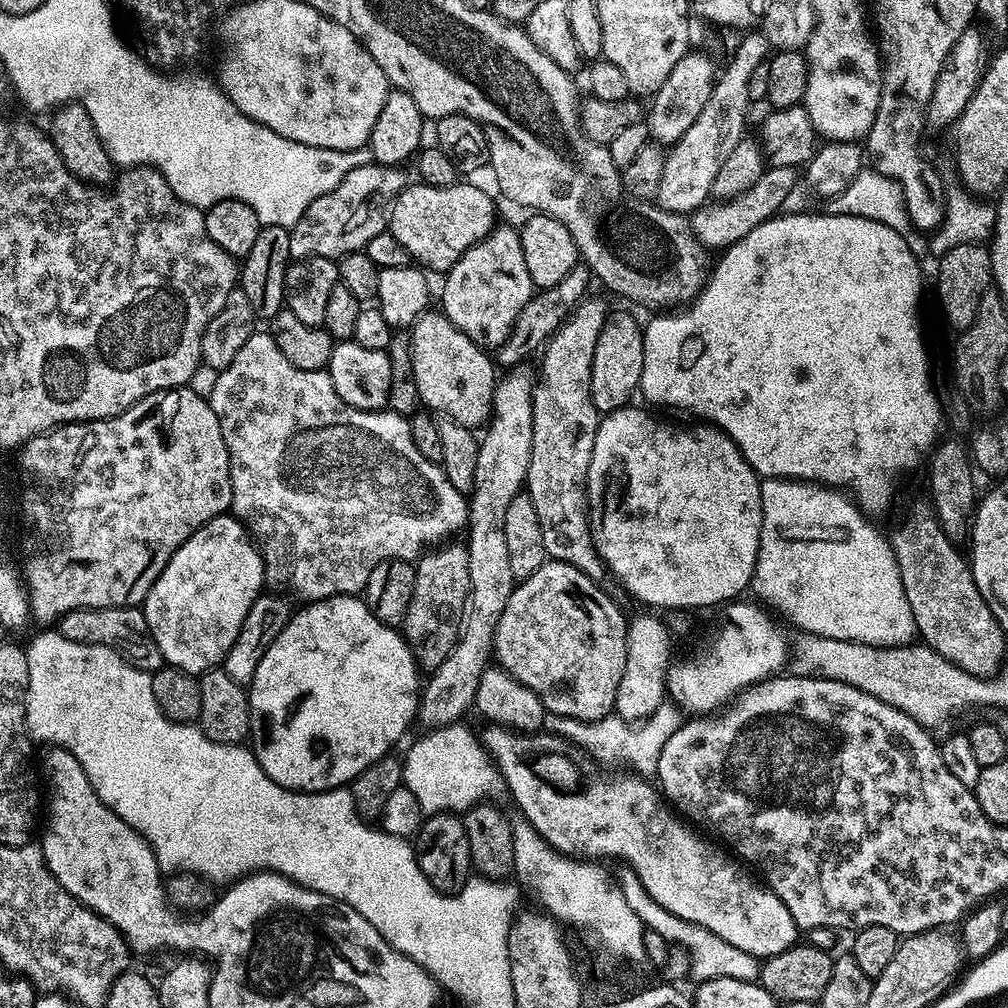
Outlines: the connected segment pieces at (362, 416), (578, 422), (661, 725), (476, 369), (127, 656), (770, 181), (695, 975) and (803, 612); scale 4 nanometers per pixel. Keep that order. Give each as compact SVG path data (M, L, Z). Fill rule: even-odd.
M256 330L252 336L248 338L245 345L242 346L234 360L230 362L227 369L220 372L218 382L214 386L210 403L214 414L218 418L218 422L222 426L222 438L226 442L226 450L228 451L228 461L230 462L230 482L232 483L232 506L230 509L231 515L235 516L245 528L248 529L253 541L260 549L260 555L264 557L264 578L265 581L273 589L288 590L284 588L293 588L296 592L301 592L302 595L308 596L309 601L324 600L328 596L346 596L349 594L363 593L364 588L368 585L370 574L374 570L374 566L378 566L378 562L386 562L387 560L410 560L415 561L429 546L435 545L437 542L443 541L451 532L456 532L465 527L468 523L468 500L465 493L454 490L454 486L450 486L450 478L446 478L443 467L434 462L430 462L426 458L422 458L422 454L418 454L418 448L414 446L414 438L412 431L408 425L409 417L400 415L389 410L377 410L375 412L365 412L362 408L350 406L339 394L334 390L332 380L328 377L327 371L315 372L314 370L298 370L298 366L290 366L290 362L286 362L286 357L282 355L282 350L278 350L278 342L274 342L271 331Z
M591 296L577 304L563 326L549 338L539 357L540 377L534 380L532 390L532 449L526 495L534 502L534 510L538 510L538 526L542 526L542 542L549 557L561 560L563 564L573 564L592 580L599 581L606 569L592 545L588 530L586 485L590 458L594 454L594 438L602 416L590 398L590 370L594 362L594 346L598 346L598 334L602 334L602 326L608 321L610 305L600 296Z
M665 702L644 720L633 722L618 715L604 716L600 720L575 720L569 716L544 717L544 728L564 736L571 744L576 744L584 752L589 752L594 759L605 766L623 766L645 778L655 777L658 770L658 758L662 758L662 746L670 742L670 734L680 729L682 716L679 709L670 702Z
M425 310L410 325L410 377L416 384L419 403L433 413L454 418L454 422L462 426L479 429L479 424L483 425L492 414L492 395L498 383L497 365L485 349L466 338L466 334L462 334L443 311L432 311Z
M139 607L79 608L60 617L58 631L70 642L112 648L122 659L130 662L130 666L143 672L154 673L165 667L162 650L158 650L158 642L154 642L154 634L150 634L150 626Z
M790 165L768 166L765 167L762 178L758 178L758 182L750 186L750 190L731 198L720 198L715 202L701 204L690 216L690 227L696 243L708 250L711 248L723 250L734 242L746 238L746 234L750 234L754 226L771 220L781 211L786 196L798 185L796 173L797 169Z
M624 866L621 869L620 874L618 873L618 883L623 897L626 898L627 905L641 919L645 929L656 931L658 935L668 940L670 945L681 944L690 950L692 955L691 979L695 983L712 981L714 978L720 977L750 982L759 979L760 964L757 957L746 954L746 950L738 950L738 946L730 946L730 942L718 938L718 934L714 934L702 926L691 924L674 914L670 914L665 908L658 906L658 902L654 902L654 898L650 898L650 894L646 894L646 890L640 884L638 874L634 874L632 868Z
M761 479L762 534L751 591L756 591L761 601L773 604L770 605L773 609L778 608L790 623L800 627L801 633L869 644L875 648L903 648L913 643L918 633L910 602L906 602L902 574L898 574L892 541L840 492L843 491L806 480Z

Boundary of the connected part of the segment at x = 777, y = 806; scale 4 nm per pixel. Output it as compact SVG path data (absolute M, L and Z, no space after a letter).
M762 712L736 728L726 748L720 778L722 792L742 796L756 814L772 810L798 810L822 816L834 814L840 800L840 754L844 734L834 726L812 720L800 712Z

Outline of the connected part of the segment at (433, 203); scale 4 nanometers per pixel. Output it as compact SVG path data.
M423 182L415 183L409 183L392 201L387 231L406 246L409 257L417 265L433 268L439 274L447 273L466 250L492 231L497 223L496 204L476 184L457 182L446 188L435 188Z

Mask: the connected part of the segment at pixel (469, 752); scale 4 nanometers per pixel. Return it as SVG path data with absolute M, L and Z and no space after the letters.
M457 722L429 731L429 736L414 741L404 754L403 785L413 794L423 815L468 811L485 797L486 792L499 787L499 772L488 764L488 755L477 735L462 725Z

